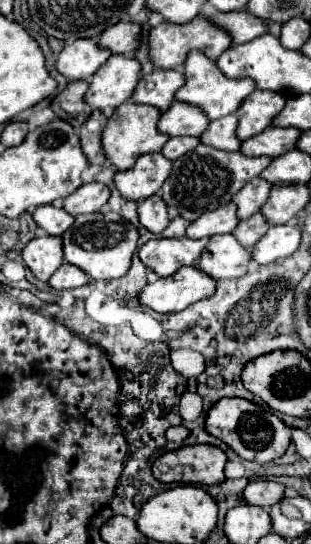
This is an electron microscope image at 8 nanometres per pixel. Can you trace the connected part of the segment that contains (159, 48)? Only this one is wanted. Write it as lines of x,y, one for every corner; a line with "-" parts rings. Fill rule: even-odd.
197,16
195,20
191,20
187,24
161,22
159,26
149,30
149,58
151,58
155,68
173,68
173,70
179,70
183,66
185,58
187,58
187,52
193,50
193,48
201,50
203,54
207,54
207,58
215,60
229,46
231,46
231,38
227,36
227,32
217,28
215,24
211,26
211,22
205,16

